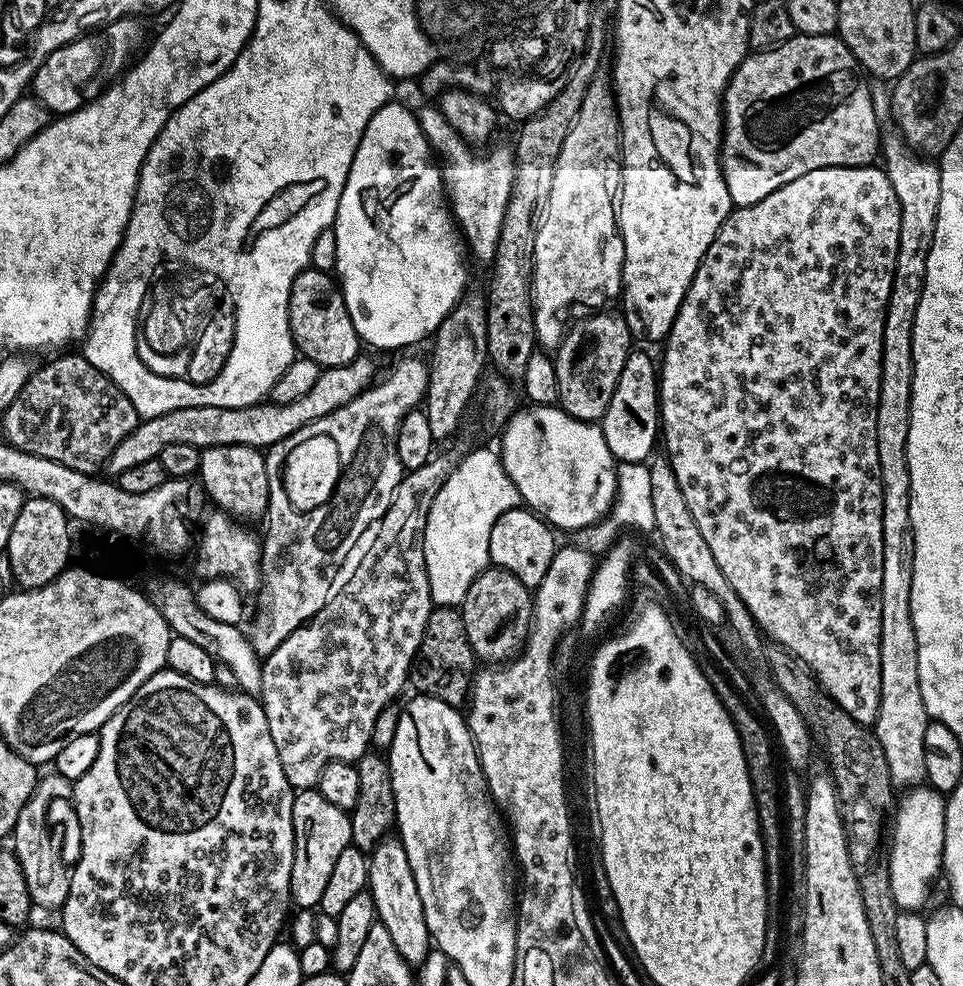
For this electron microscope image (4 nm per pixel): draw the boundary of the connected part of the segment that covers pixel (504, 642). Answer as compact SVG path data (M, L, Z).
M495 566L480 572L470 590L466 590L464 603L459 605L462 622L466 622L466 638L470 638L477 661L507 662L517 655L528 639L533 607L533 593L514 574Z

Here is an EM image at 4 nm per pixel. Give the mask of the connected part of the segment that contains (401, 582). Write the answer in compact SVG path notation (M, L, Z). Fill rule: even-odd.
M427 363L418 365L416 380L412 376L400 380L399 370L396 368L390 369L384 377L381 375L375 382L369 384L362 394L358 394L350 402L346 402L346 406L342 406L306 426L302 426L297 432L290 434L290 438L286 438L282 442L278 442L273 448L267 449L264 458L266 474L270 482L268 511L266 513L268 529L262 532L262 551L260 553L262 583L258 589L260 613L257 614L256 621L252 624L250 639L257 656L266 658L262 664L262 686L258 693L259 701L260 705L264 707L266 722L270 726L270 738L274 738L274 750L278 750L278 762L282 762L282 774L286 774L286 782L290 782L293 790L316 788L319 785L322 770L330 762L337 760L338 762L350 764L359 760L365 752L369 751L374 721L378 719L378 714L382 714L384 707L397 699L396 695L403 690L404 684L406 688L409 683L408 671L412 665L414 654L422 642L426 622L430 618L434 607L432 595L430 594L428 571L426 570L426 558L424 557L426 518L430 514L430 506L434 502L438 490L442 490L446 478L450 478L452 471L460 465L461 457L459 455L455 456L452 452L444 452L441 456L439 453L433 455L432 459L427 460L422 466L418 466L418 470L410 472L400 465L398 450L396 449L396 435L400 432L400 423L404 421L404 416L410 411L419 409L424 403L424 396L428 393L428 369L429 365ZM287 472L296 472L296 484L304 491L300 496L301 502L304 503L301 508L288 497L288 492L284 489L283 480ZM371 524L376 524L376 533L369 538L368 545L365 546L364 553L361 554L360 561L356 564L356 569L349 574L348 581L328 600L328 595L332 592L332 583L335 582L340 567L347 562L348 555L355 550L356 543L363 538L364 531Z

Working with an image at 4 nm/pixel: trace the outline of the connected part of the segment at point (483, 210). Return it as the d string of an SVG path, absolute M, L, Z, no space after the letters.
M436 106L419 109L418 119L422 126L422 134L428 139L428 144L432 147L433 153L438 157L440 179L444 185L446 200L463 239L466 241L467 251L471 255L473 252L480 260L494 261L498 250L498 238L502 234L502 222L506 214L506 206L512 197L512 187L516 177L516 158L513 149L511 147L489 147L487 150L477 150L456 133L454 126L450 126L450 122L446 122L446 118Z

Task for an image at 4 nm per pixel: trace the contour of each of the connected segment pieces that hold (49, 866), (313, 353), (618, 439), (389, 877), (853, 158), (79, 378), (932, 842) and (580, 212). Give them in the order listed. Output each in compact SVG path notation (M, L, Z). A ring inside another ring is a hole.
M49 774L48 777L41 779L37 783L34 794L26 802L25 813L32 812L32 820L29 818L21 819L14 829L16 836L15 851L20 858L20 865L26 874L26 886L30 890L30 898L37 909L56 908L63 909L72 877L69 869L64 869L64 864L60 861L60 852L56 849L56 844L52 841L52 836L48 833L48 828L44 825L44 819L48 816L48 811L55 806L59 800L67 801L72 795L73 781L67 780L64 776Z
M309 266L298 274L298 278L294 278L288 317L297 353L303 359L313 360L321 369L352 364L361 355L362 341L354 330L350 310L346 310L339 283L329 273L319 272L317 268Z
M636 351L628 353L622 374L618 374L618 386L614 386L614 398L610 398L602 421L606 446L610 446L610 454L621 464L645 463L653 455L652 447L655 444L657 447L660 432L658 366L646 353Z
M385 838L372 849L368 856L368 887L372 893L372 901L376 907L378 923L386 926L390 939L394 941L394 950L402 954L402 958L409 966L417 966L428 956L430 937L426 926L426 914L422 910L422 897L418 895L418 882L414 882L414 870L410 870L410 858L406 858L404 844L398 838Z
M797 34L791 36L785 44L776 48L765 48L753 51L744 57L743 62L734 70L730 82L724 91L722 107L724 110L724 135L720 137L720 168L724 172L724 181L730 190L730 198L733 205L745 208L751 204L762 202L766 194L774 194L786 182L794 182L794 178L802 178L802 174L810 174L810 170L822 170L823 168L863 168L871 165L872 160L878 156L878 136L876 140L876 111L872 105L872 93L869 85L860 81L861 73L852 52L840 40L839 35L831 36L805 36Z
M60 354L57 360L52 360L49 364L44 364L35 369L32 377L26 382L26 386L22 386L22 390L18 390L18 398L14 398L14 402L10 402L10 406L2 413L2 420L4 420L4 436L3 439L12 447L29 452L35 456L42 458L50 458L50 462L58 462L62 466L70 466L70 470L78 470L79 472L86 472L89 474L95 473L95 468L103 469L108 463L110 454L114 454L114 450L118 446L118 442L122 442L122 438L126 438L126 434L130 434L140 425L142 417L134 410L134 406L130 402L130 398L126 398L126 394L122 394L119 386L113 382L109 376L103 376L102 373L88 361L82 354L76 356L64 356L68 354Z
M913 786L903 793L904 796L899 797L898 803L894 808L894 819L890 824L890 847L887 849L888 854L888 869L890 870L890 890L894 890L894 902L901 910L920 910L923 909L923 904L928 900L928 891L932 888L932 883L935 882L936 876L941 875L944 867L944 805L946 803L945 797L937 792L931 786Z
M607 79L590 82L586 98L582 98L582 110L562 142L562 154L554 166L554 183L550 186L550 202L538 238L534 242L534 270L532 271L532 307L536 309L534 326L539 347L555 350L560 347L566 331L565 325L556 324L567 308L577 304L584 310L600 310L607 300L621 295L624 270L624 243L620 237L618 219L618 193L620 190L620 113L616 110L614 89Z

